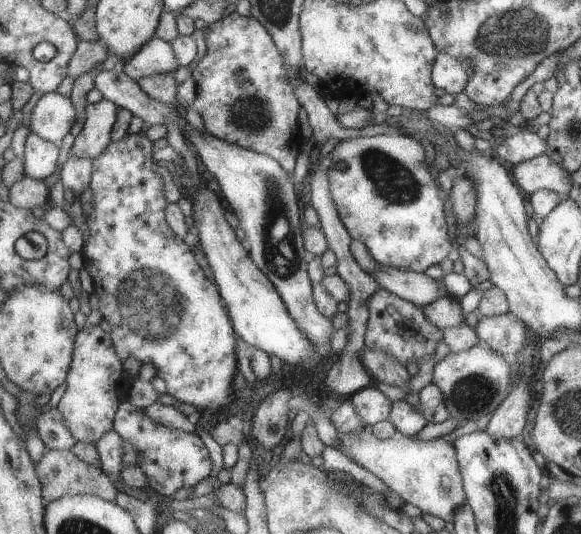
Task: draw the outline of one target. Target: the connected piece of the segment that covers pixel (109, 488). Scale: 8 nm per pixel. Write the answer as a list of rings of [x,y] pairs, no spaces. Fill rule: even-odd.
[[[48,450],[42,454],[38,462],[34,464],[35,476],[41,485],[43,503],[47,504],[60,496],[74,494],[92,494],[104,501],[112,502],[117,490],[113,487],[107,473],[94,464],[87,464],[78,459],[70,450]]]

